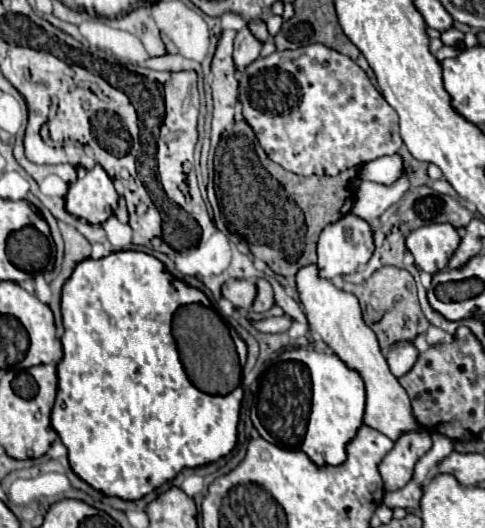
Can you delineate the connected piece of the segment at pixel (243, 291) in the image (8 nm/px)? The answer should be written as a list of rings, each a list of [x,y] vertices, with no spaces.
[[[229,280],[223,284],[223,296],[235,308],[249,308],[257,296],[257,286],[253,280]]]

